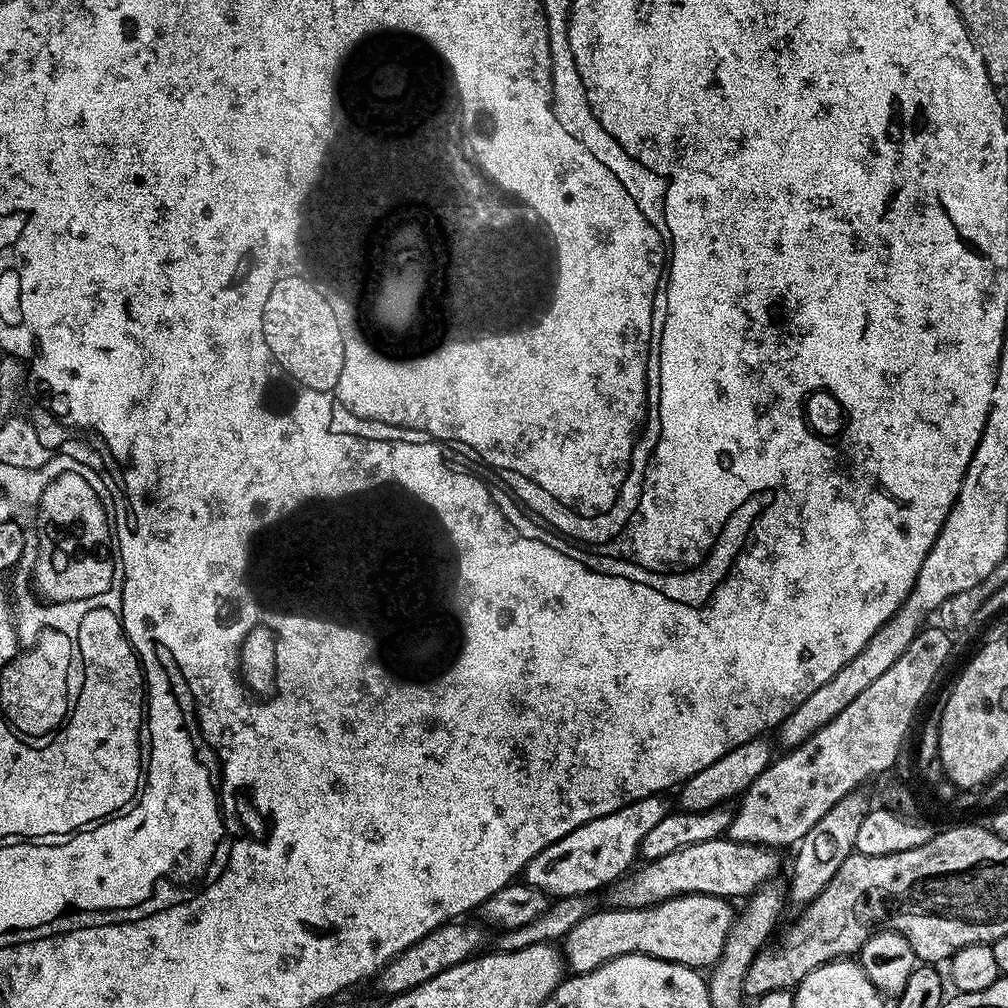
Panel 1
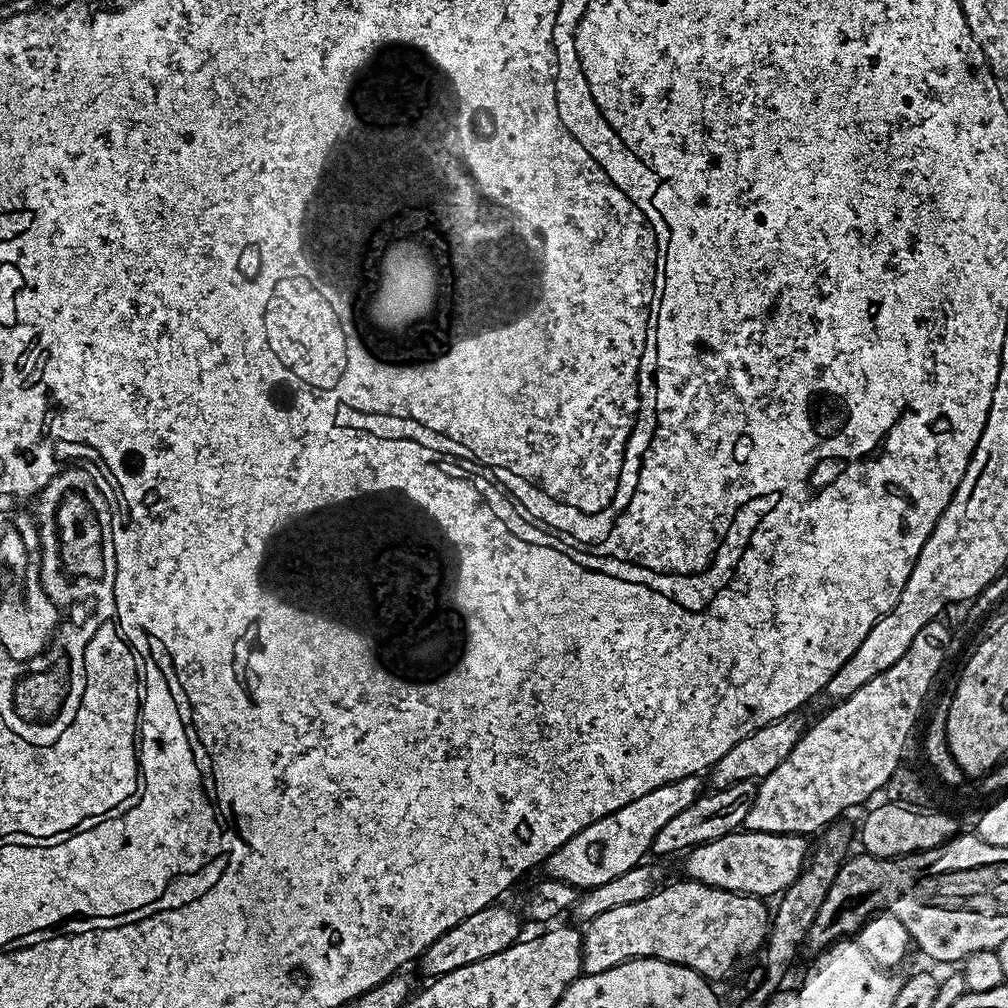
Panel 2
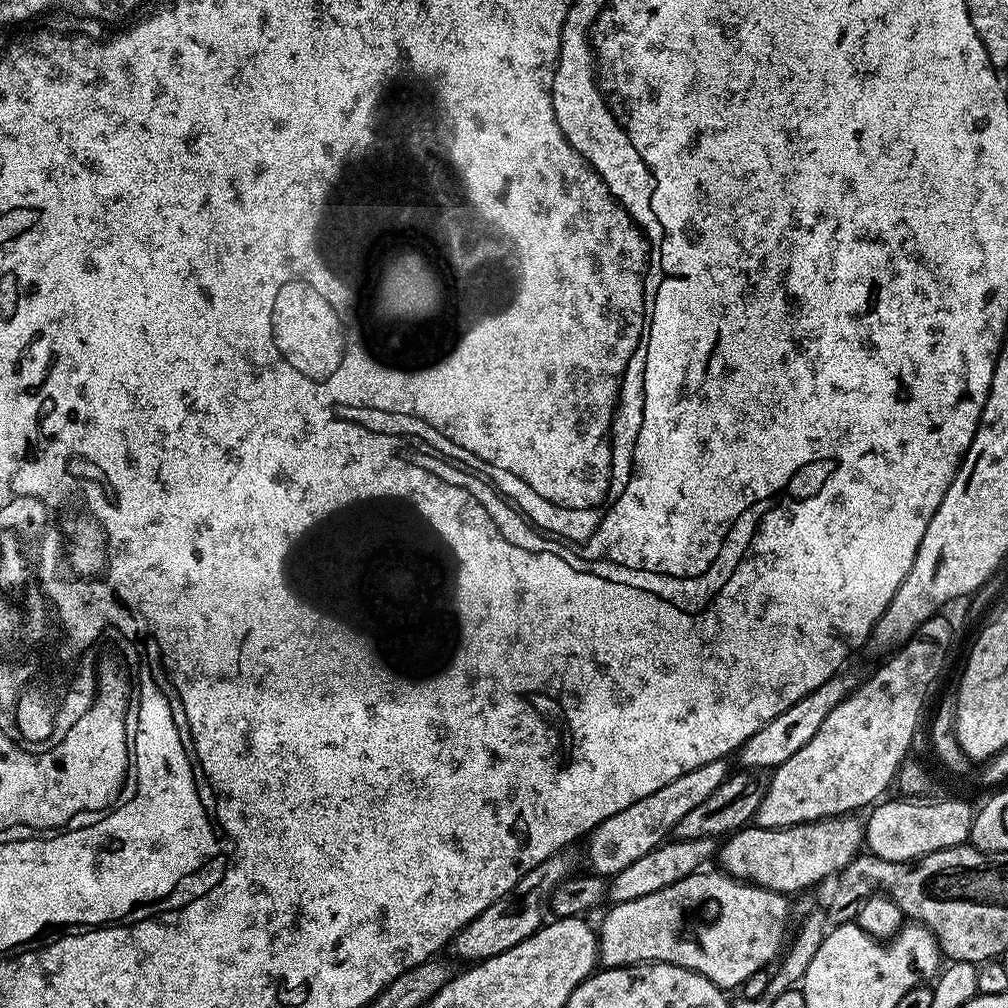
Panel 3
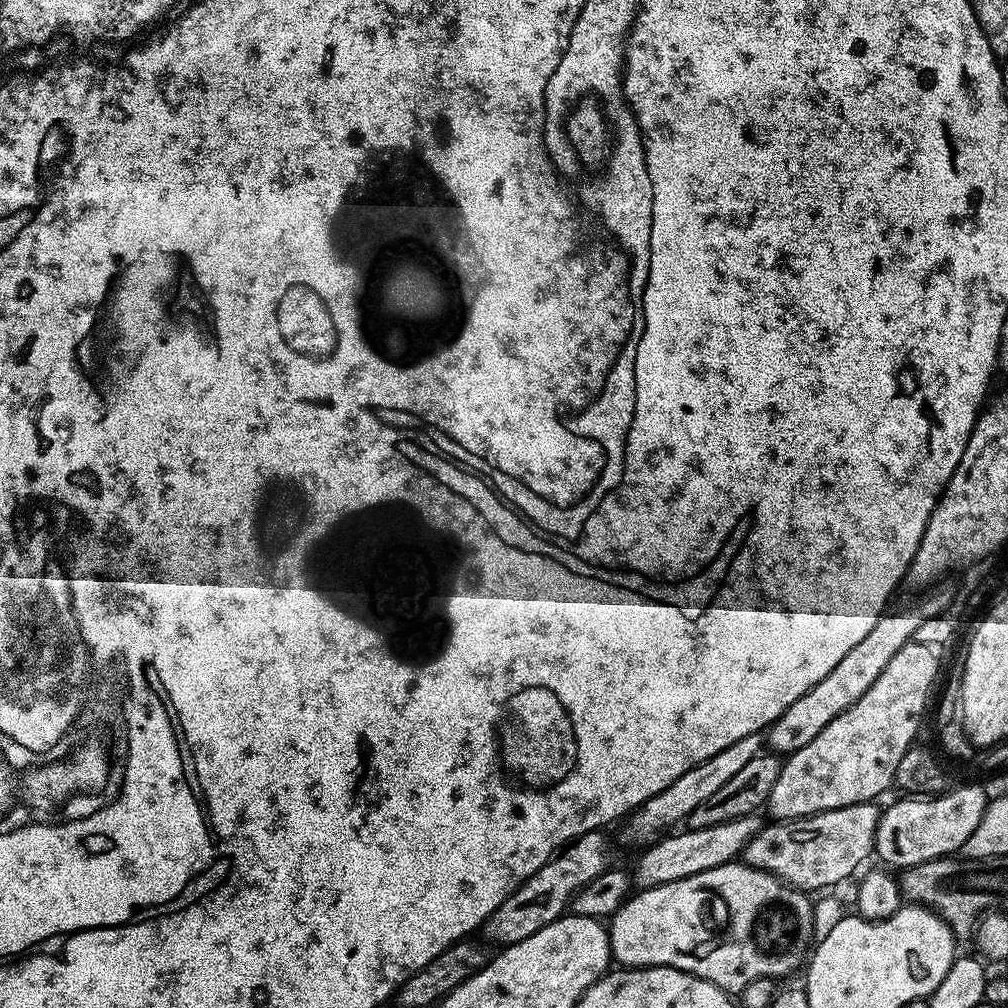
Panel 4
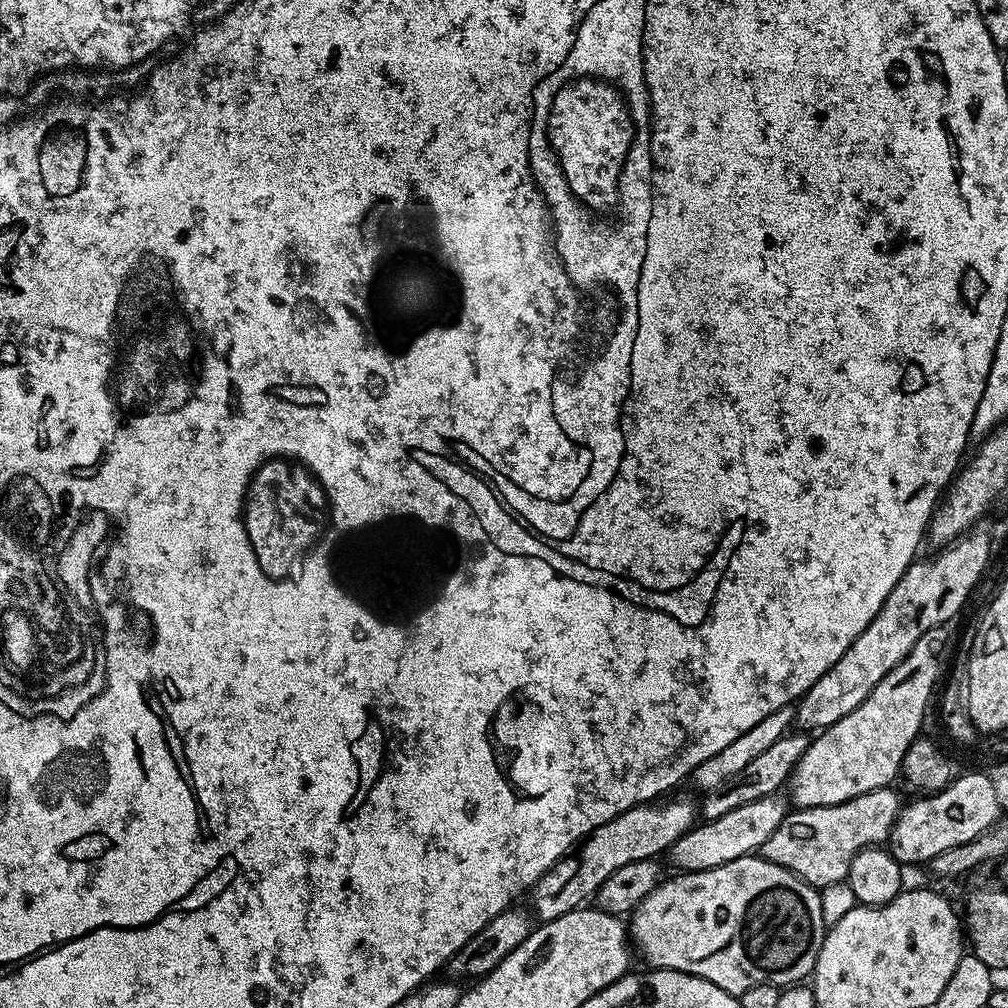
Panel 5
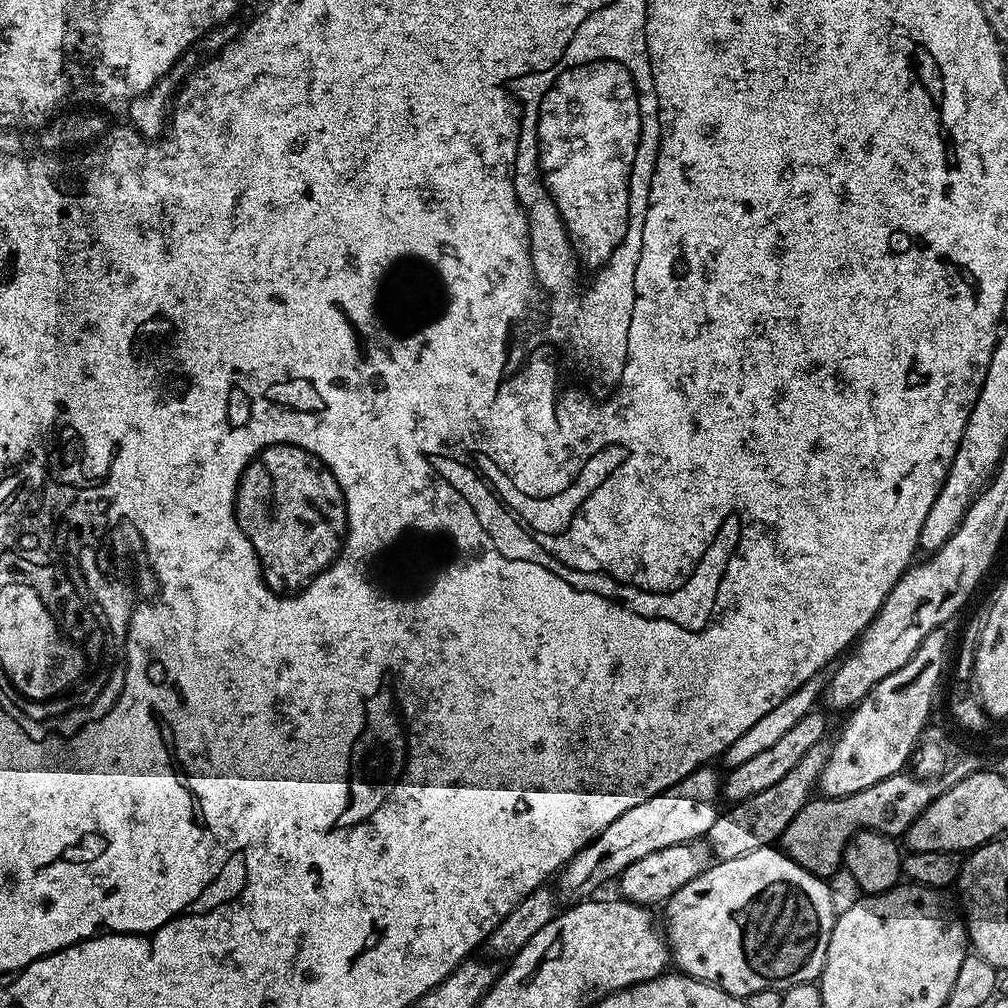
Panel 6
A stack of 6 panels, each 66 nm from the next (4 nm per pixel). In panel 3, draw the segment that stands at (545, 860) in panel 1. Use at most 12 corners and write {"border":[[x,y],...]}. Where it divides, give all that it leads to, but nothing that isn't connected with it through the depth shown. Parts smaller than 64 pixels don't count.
{"border":[[727,759],[610,814],[586,837],[614,877],[665,843],[730,775]]}

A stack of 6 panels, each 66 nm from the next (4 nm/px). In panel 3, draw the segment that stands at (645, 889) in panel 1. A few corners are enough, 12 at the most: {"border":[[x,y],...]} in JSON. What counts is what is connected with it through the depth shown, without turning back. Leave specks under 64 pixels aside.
{"border":[[859,815],[745,826],[719,845],[736,880],[785,894],[843,872]]}

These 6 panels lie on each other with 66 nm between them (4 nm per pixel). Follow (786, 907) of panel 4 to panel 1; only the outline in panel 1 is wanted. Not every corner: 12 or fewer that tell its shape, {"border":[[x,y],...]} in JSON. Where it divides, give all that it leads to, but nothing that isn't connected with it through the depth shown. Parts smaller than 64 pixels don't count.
{"border":[[723,896],[591,912],[567,971],[626,954],[711,969],[732,929]]}

